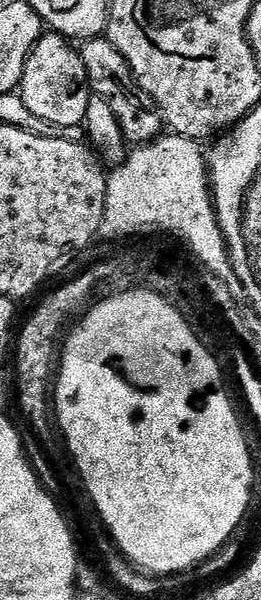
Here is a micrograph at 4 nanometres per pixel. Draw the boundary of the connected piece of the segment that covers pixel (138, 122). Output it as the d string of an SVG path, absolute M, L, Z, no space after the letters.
M107 37L84 40L80 47L79 63L87 76L88 86L92 94L104 95L111 109L115 109L115 117L119 117L126 140L133 145L152 143L162 134L163 116L157 108L157 102L140 85L133 82L133 74L123 53L119 53L119 49L115 49L113 42Z

